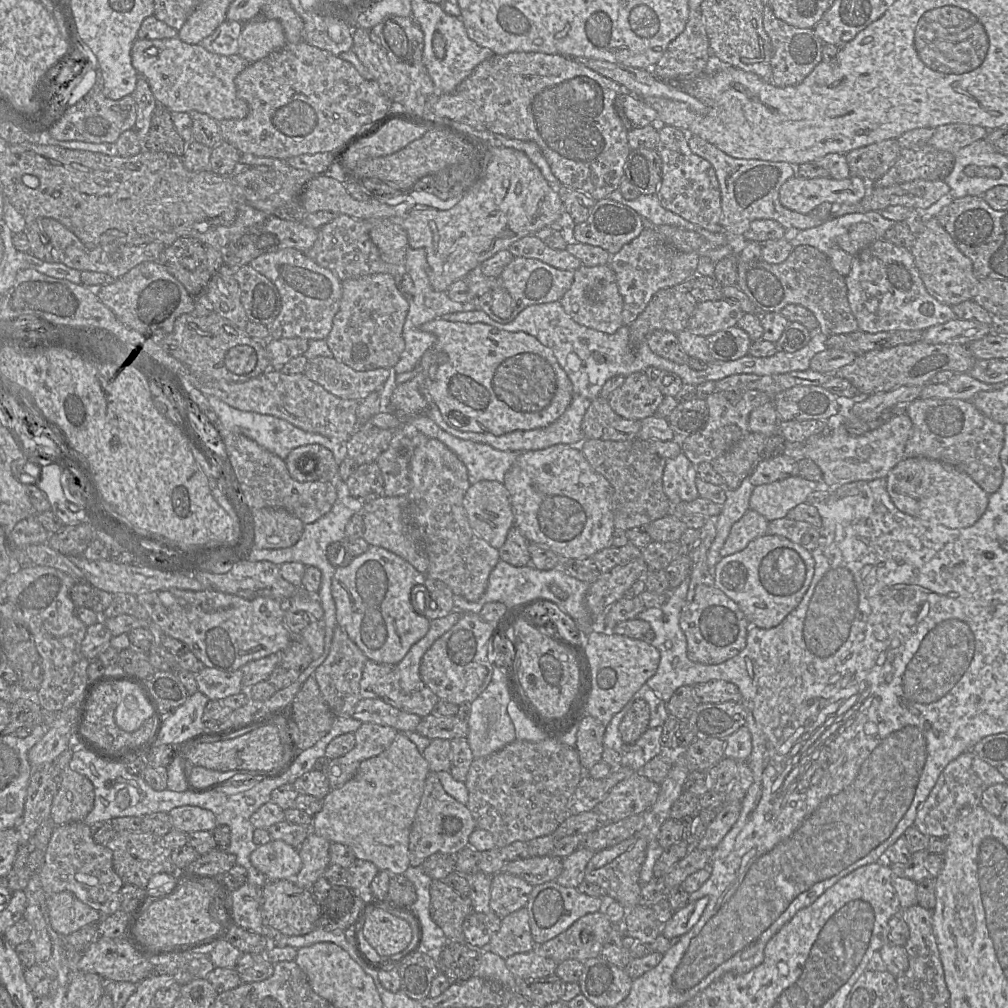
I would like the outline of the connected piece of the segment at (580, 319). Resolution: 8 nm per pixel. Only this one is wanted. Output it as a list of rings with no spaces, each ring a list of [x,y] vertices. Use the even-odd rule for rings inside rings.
[[[609,265],[580,266],[574,271],[571,287],[559,302],[565,313],[579,325],[606,334],[612,334],[623,326],[623,299],[618,290],[615,274]]]

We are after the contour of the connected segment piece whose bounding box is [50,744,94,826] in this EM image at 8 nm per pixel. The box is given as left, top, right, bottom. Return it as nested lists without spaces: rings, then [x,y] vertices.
[[[75,744],[64,750],[54,762],[60,777],[50,812],[50,820],[55,826],[83,822],[94,806],[92,782],[70,767],[74,749]]]

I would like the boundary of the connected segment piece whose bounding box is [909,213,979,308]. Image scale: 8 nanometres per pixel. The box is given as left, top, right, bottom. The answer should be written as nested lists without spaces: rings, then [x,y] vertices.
[[[926,213],[921,232],[909,250],[929,295],[952,308],[966,300],[973,300],[978,279],[974,275],[971,260],[956,246],[951,236],[933,213]]]

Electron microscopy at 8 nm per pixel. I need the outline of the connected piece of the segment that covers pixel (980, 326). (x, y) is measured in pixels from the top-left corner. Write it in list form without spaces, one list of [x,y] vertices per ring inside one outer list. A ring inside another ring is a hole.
[[[954,319],[923,330],[920,342],[926,344],[968,345],[990,333],[990,325],[978,321]]]

